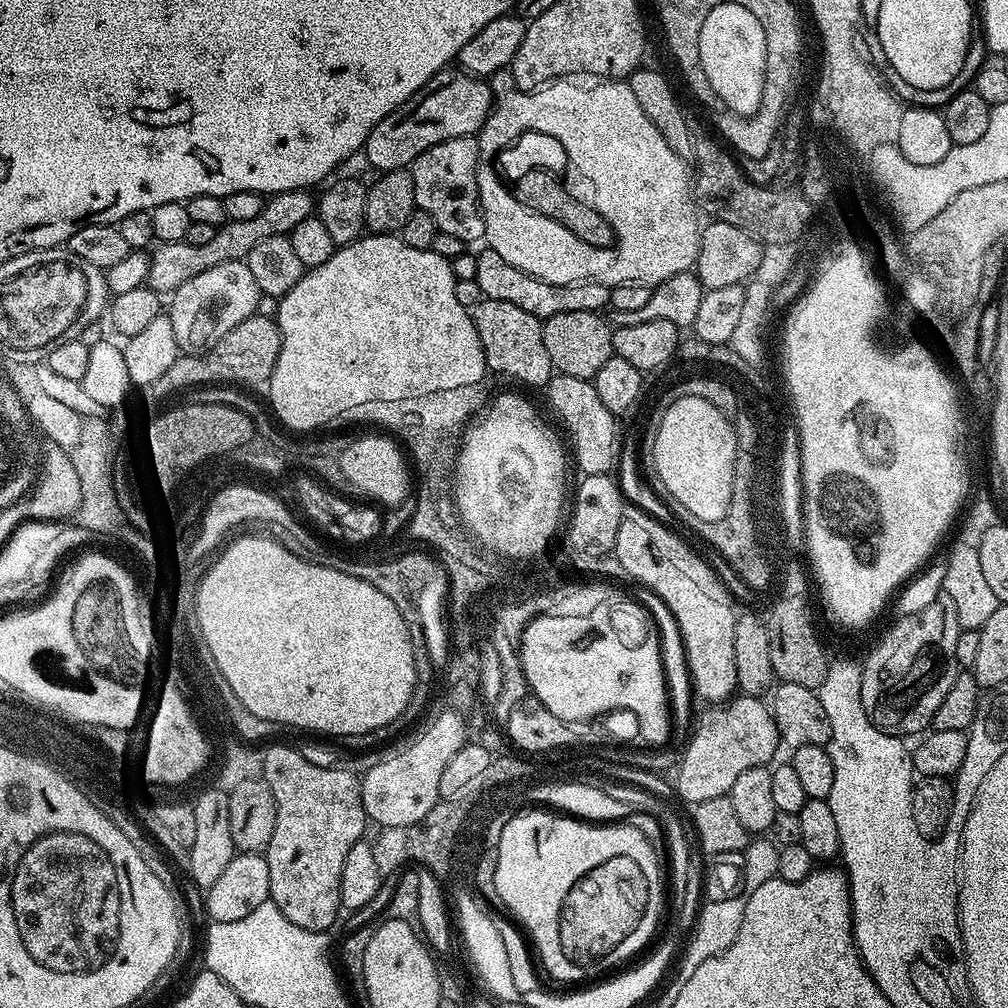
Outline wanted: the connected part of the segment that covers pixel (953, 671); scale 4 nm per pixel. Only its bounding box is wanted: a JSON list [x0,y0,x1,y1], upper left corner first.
[862,594,962,738]

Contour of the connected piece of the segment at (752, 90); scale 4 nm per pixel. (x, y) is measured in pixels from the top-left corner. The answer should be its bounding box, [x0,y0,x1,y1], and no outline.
[698,2,768,116]

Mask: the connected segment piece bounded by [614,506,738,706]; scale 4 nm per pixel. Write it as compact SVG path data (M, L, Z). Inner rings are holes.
M625 507L624 517L618 526L615 558L622 562L622 570L626 570L629 578L633 581L636 579L637 585L649 588L669 607L681 631L695 695L715 706L727 701L737 691L738 666L734 664L734 622L738 615L737 609L732 609L732 596L716 581L715 574L666 525L659 524L648 514L643 508Z

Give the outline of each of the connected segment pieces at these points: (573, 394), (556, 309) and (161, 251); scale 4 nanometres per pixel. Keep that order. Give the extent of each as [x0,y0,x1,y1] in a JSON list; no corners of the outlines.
[[547,374,621,476],[475,247,610,322],[147,190,314,294]]

